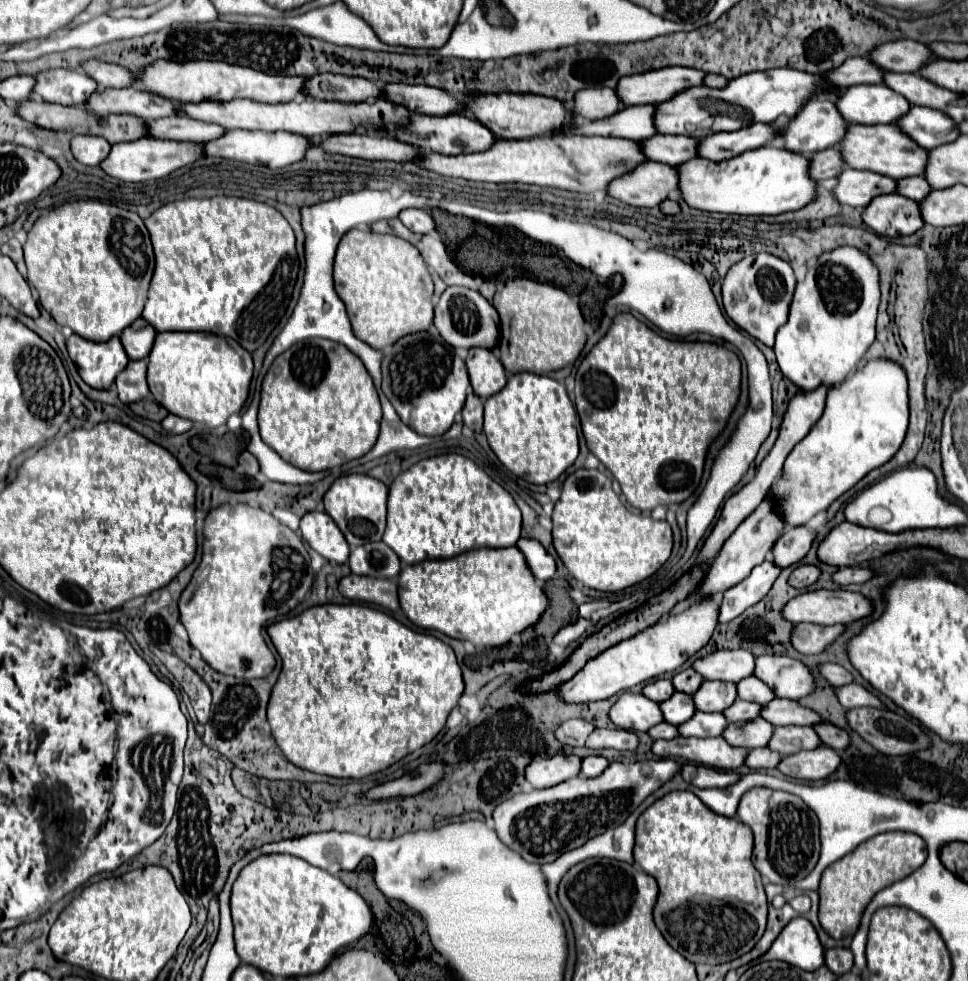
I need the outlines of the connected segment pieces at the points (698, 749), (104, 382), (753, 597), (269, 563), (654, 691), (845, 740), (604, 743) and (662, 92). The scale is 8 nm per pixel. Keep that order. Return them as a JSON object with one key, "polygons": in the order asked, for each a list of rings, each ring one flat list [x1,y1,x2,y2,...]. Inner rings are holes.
{"polygons":[[[684,738,656,740,652,752,660,758,682,758,686,762,696,762,712,766,718,770,736,770,744,764,750,748,734,748,722,738]],[[72,334,66,340,66,348,78,368,80,378,96,390,108,390,130,362,118,336,108,342,92,342]],[[766,558,766,562,758,564,740,584,736,584,736,588,724,592,718,622,730,622,736,616,740,616,746,608,760,602,772,588,780,570,782,568,776,568,776,564,772,564,772,560]],[[248,504,220,506,206,516,204,522,204,558,200,568,210,568,208,576,196,588,188,606,180,606,180,622,186,626,190,644,202,658,220,674,234,678,264,678,274,666,276,658,264,642,262,628,280,616,294,610,314,582,310,554,302,538,288,526,280,524,272,514]],[[656,680,656,682,650,682,644,686,642,694,654,702,664,702,668,700,672,694,674,694,674,684,670,680]],[[828,722,816,724,814,730,816,730,816,734,820,736,820,740,822,740,826,746,830,746,832,750,844,750,844,748,850,744,850,734,848,734,844,728,838,728,838,726,834,726,834,724,828,724]],[[596,728,588,740,588,748,614,748,614,750,636,750,638,748,638,736,628,730,604,730]],[[670,66,670,68,644,72,644,74,624,76,618,82,616,92,626,106,660,104,664,100,672,100,676,92,688,90,692,86,702,86,704,76,706,72,700,72,696,68]]]}

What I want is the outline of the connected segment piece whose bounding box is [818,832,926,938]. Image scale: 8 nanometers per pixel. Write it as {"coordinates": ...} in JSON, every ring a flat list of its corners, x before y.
{"coordinates":[[884,832,862,842,840,862,828,866,820,880,820,924,832,938,848,938,856,934,860,916,868,902,882,888,906,878,926,860,926,842,912,832]]}

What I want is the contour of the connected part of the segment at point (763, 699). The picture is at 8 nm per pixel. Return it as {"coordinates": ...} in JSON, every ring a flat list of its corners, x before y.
{"coordinates":[[750,676,742,682,736,684,738,686,738,698,740,700,750,700,750,702,758,702,758,704,768,704,770,700,774,700,774,692,756,676]]}

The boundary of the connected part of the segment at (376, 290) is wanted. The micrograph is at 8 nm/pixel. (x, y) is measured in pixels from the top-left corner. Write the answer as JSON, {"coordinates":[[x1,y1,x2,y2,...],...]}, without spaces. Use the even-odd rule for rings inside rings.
{"coordinates":[[350,230,338,250,334,260,334,282,336,292,344,300,348,308,348,316,352,322,354,334,370,344,376,350,384,350,392,346,400,336,412,334,412,332,426,332,434,320,434,306,432,306,432,294,434,294,434,282,426,268,426,262,416,246,410,242,392,236,392,234,374,234,364,230]]}

